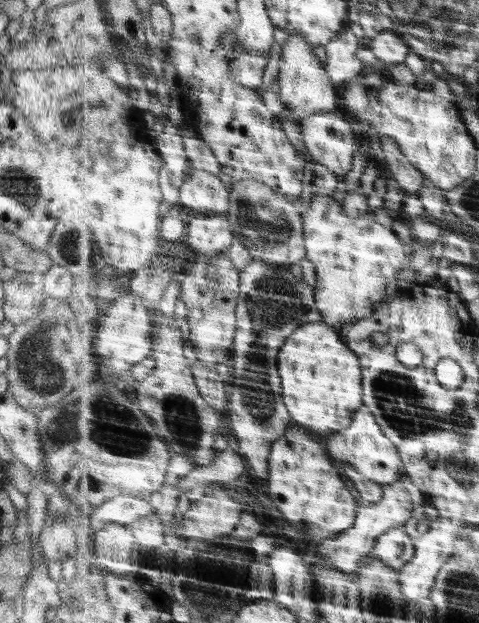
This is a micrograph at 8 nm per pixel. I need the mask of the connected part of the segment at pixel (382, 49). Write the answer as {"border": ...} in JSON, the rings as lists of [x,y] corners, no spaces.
{"border":[[[384,29],[382,34],[371,41],[367,41],[374,54],[378,55],[388,65],[406,62],[408,54],[414,51],[407,40],[404,40],[398,32],[396,34],[394,32],[394,30]]]}

